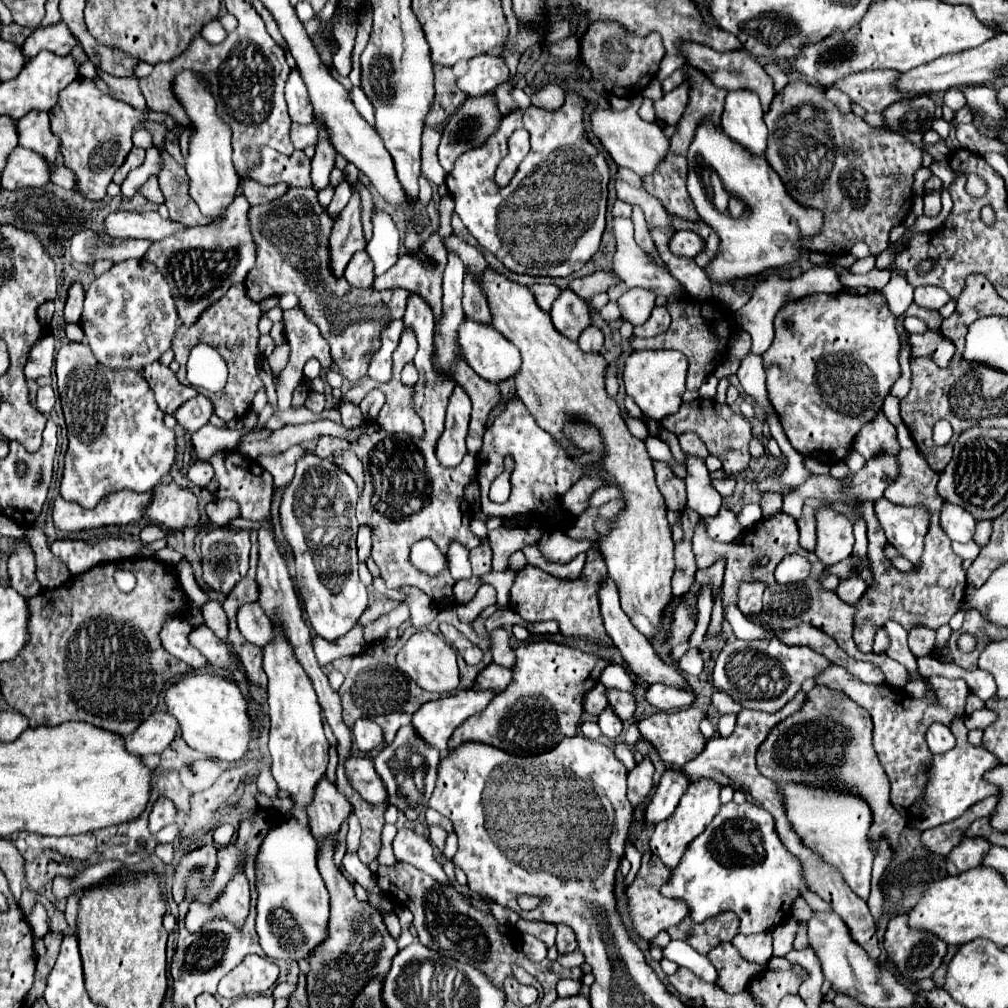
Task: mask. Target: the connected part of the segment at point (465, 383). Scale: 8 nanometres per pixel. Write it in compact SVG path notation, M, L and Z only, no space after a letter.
M462 359L457 363L453 377L467 391L467 395L473 403L471 425L469 425L469 433L467 433L467 449L471 455L477 455L481 449L481 437L487 427L487 417L499 405L501 393L499 393L497 385L485 383Z

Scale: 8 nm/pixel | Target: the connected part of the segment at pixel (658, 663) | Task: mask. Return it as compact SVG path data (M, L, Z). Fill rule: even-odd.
M609 575L601 577L601 583L597 587L597 599L599 599L599 607L601 607L601 617L603 617L603 623L605 623L605 631L607 635L613 639L613 643L619 647L625 663L629 665L631 673L635 673L639 679L647 681L647 683L665 683L665 685L687 685L685 677L673 667L673 665L667 665L659 659L659 655L653 651L653 647L649 645L647 637L641 635L629 621L629 617L623 613L621 605L619 605L619 591L617 591L617 585L613 583L613 579Z

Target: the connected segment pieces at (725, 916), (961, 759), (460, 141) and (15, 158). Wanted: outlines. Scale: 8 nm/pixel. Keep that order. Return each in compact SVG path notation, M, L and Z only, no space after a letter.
M729 911L715 915L705 923L693 923L693 919L685 919L681 925L667 929L671 939L687 941L701 955L705 955L719 943L731 941L737 935L737 931L739 931L739 919Z
M957 719L953 725L953 735L957 739L957 745L947 751L945 755L935 755L933 763L931 763L931 777L927 783L927 791L925 791L925 801L921 805L923 809L923 821L913 821L911 827L925 831L943 823L949 823L953 819L957 819L959 815L963 815L973 803L989 797L989 795L997 795L997 787L991 787L991 783L985 783L983 775L985 771L993 769L999 765L997 757L993 753L989 753L985 747L973 747L967 741L967 727L963 725L961 719Z
M489 95L485 97L469 97L465 105L451 115L443 139L439 145L439 161L445 173L451 173L455 159L487 141L491 133L499 127L501 113L491 101Z
M15 147L9 155L7 167L1 171L3 189L25 189L25 187L45 187L51 183L51 163L41 159L35 151L25 147Z

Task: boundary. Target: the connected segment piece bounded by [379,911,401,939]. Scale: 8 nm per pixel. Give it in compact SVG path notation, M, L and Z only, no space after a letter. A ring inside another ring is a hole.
M379 911L379 913L381 913L381 917L383 917L383 923L385 923L389 935L391 935L393 939L397 939L397 937L399 937L399 931L401 931L401 925L399 925L397 915L395 915L395 913L383 913L383 911Z

